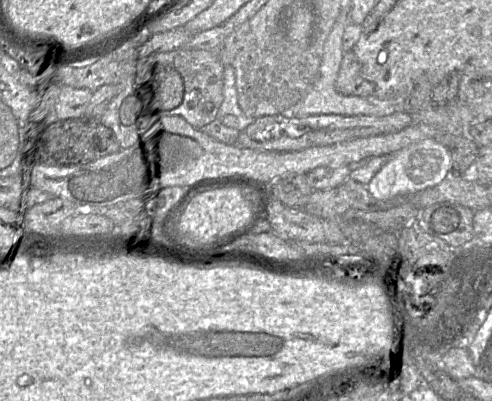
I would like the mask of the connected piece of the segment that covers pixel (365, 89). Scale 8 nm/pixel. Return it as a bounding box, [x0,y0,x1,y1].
[335,49,374,97]

